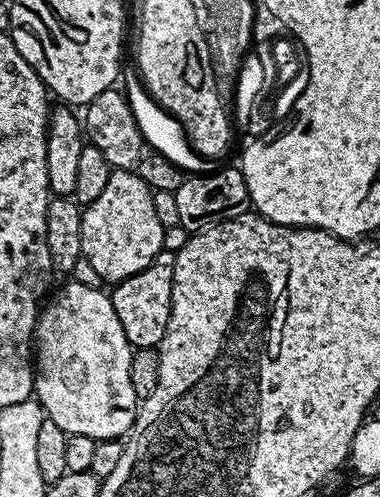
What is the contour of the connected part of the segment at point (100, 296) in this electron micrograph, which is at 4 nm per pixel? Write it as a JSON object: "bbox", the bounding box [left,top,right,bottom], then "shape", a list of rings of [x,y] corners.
{"bbox":[33,280,137,442],"shape":[[[68,280],[68,285],[55,297],[52,305],[42,306],[39,321],[35,324],[35,340],[33,342],[33,364],[35,367],[35,391],[34,396],[43,407],[46,420],[57,423],[69,435],[89,435],[89,439],[95,442],[113,441],[123,439],[131,432],[131,426],[135,423],[137,412],[137,398],[133,391],[133,383],[129,383],[129,363],[133,347],[125,339],[125,331],[121,331],[121,319],[117,319],[117,311],[113,311],[113,303],[106,292],[96,286],[85,286],[82,283]]]}

